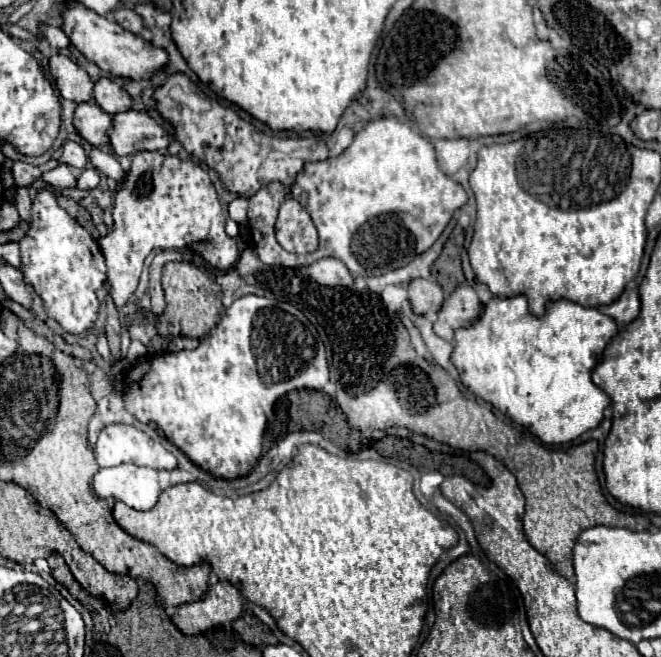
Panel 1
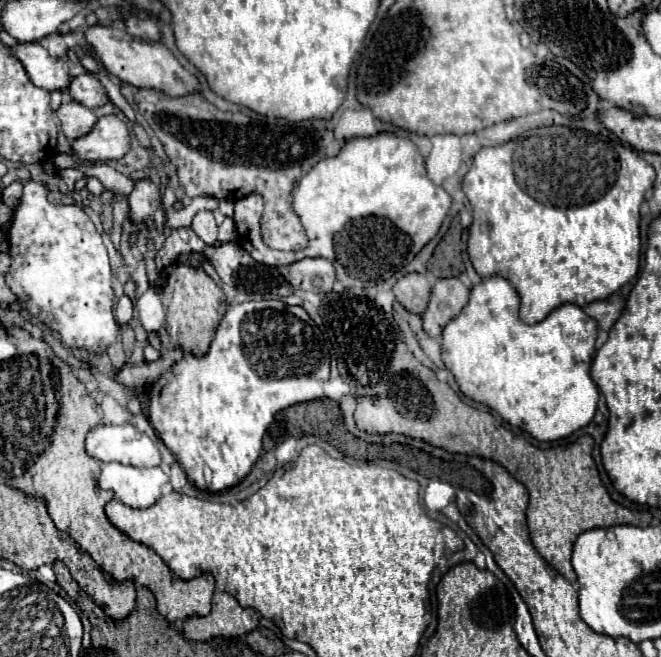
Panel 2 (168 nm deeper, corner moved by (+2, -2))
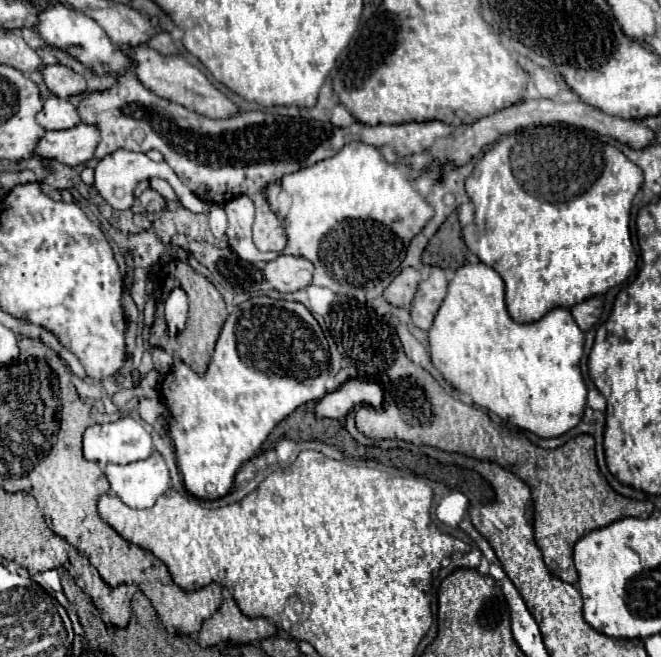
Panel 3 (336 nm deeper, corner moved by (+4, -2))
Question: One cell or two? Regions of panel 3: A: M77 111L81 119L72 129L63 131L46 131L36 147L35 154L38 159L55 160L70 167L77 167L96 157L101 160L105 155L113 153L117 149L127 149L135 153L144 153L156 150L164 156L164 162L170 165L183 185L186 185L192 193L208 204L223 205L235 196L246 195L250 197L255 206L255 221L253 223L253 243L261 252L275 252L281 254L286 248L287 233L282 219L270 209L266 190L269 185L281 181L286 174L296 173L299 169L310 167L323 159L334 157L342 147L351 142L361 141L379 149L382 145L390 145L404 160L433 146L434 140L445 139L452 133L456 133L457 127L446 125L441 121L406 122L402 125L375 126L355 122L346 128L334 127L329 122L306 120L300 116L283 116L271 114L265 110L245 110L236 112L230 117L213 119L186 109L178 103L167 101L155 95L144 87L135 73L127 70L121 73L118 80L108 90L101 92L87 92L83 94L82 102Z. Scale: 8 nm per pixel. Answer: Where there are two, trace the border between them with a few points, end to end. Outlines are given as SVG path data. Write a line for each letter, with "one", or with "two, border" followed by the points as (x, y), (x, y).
A: two, border (81, 122), (94, 124), (98, 129), (99, 139), (94, 150), (95, 156)

